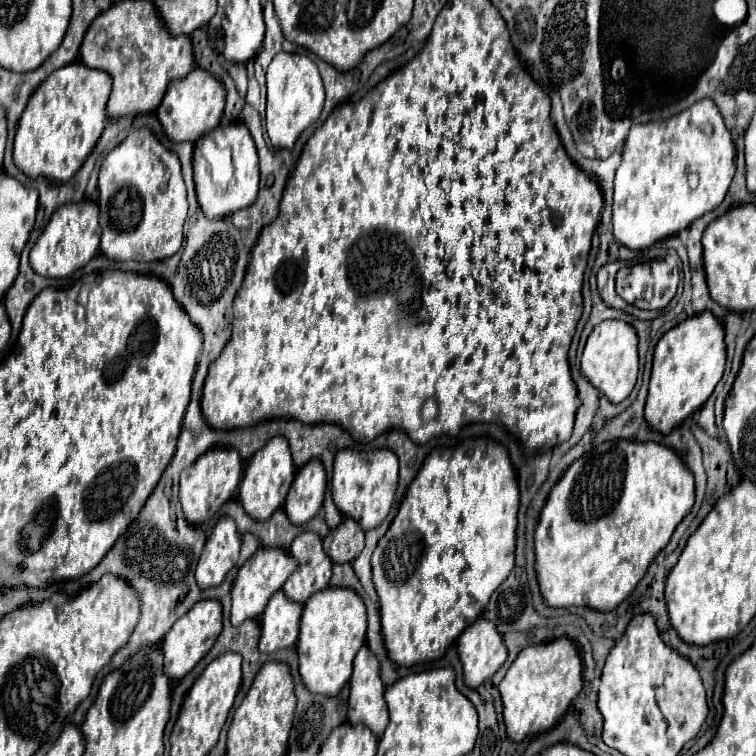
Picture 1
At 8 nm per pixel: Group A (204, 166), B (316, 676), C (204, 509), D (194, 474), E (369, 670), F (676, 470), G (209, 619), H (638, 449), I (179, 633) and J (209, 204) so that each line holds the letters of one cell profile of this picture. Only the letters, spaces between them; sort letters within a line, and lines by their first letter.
A J
B
C D
E
F H
G I

